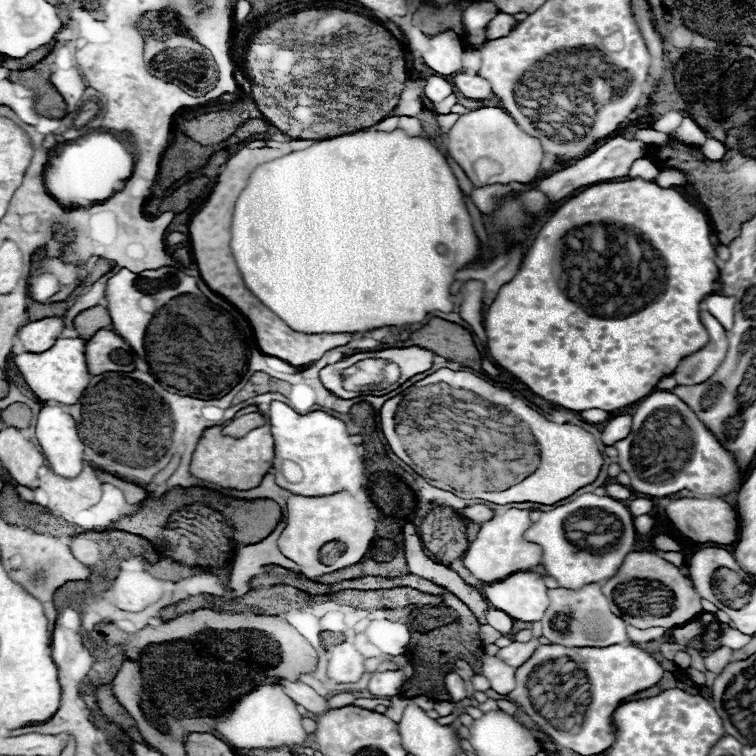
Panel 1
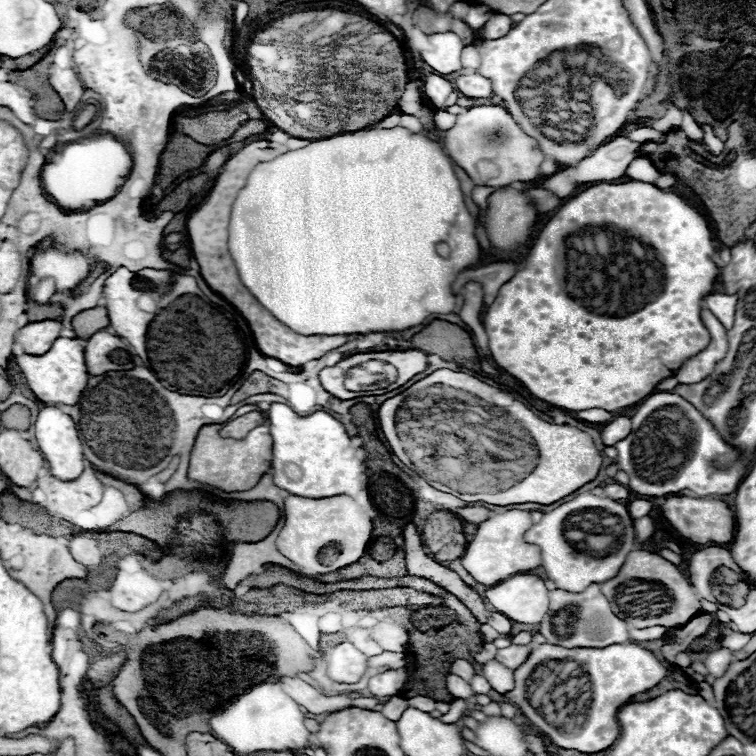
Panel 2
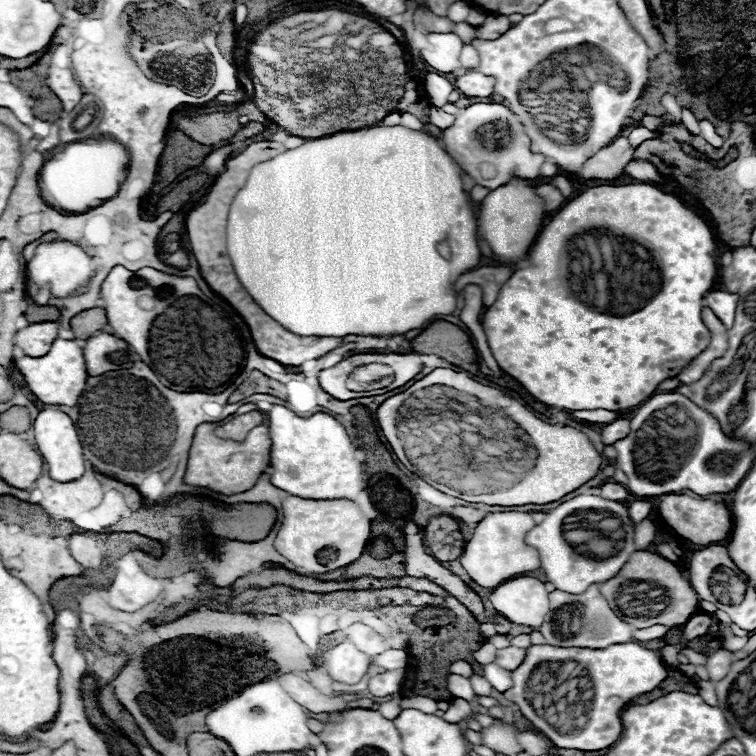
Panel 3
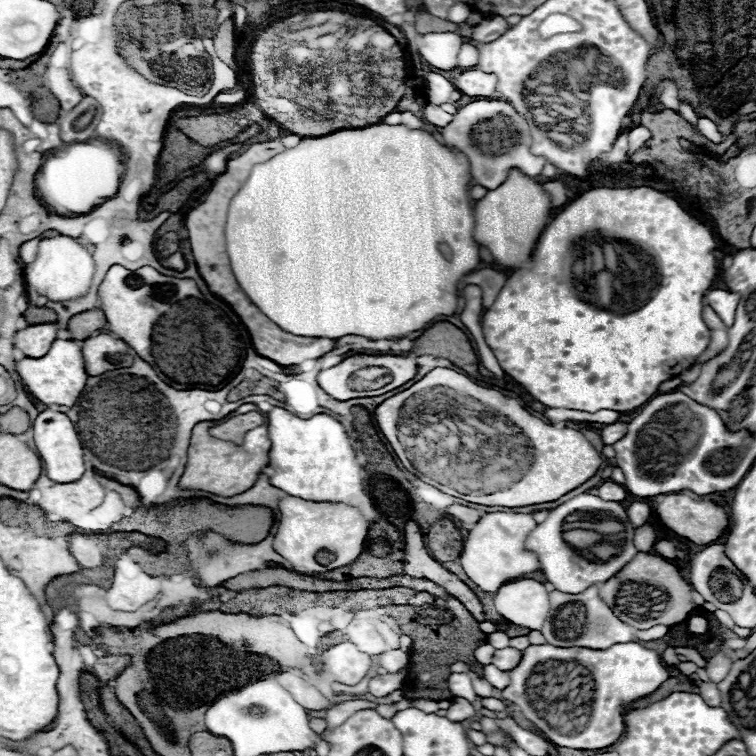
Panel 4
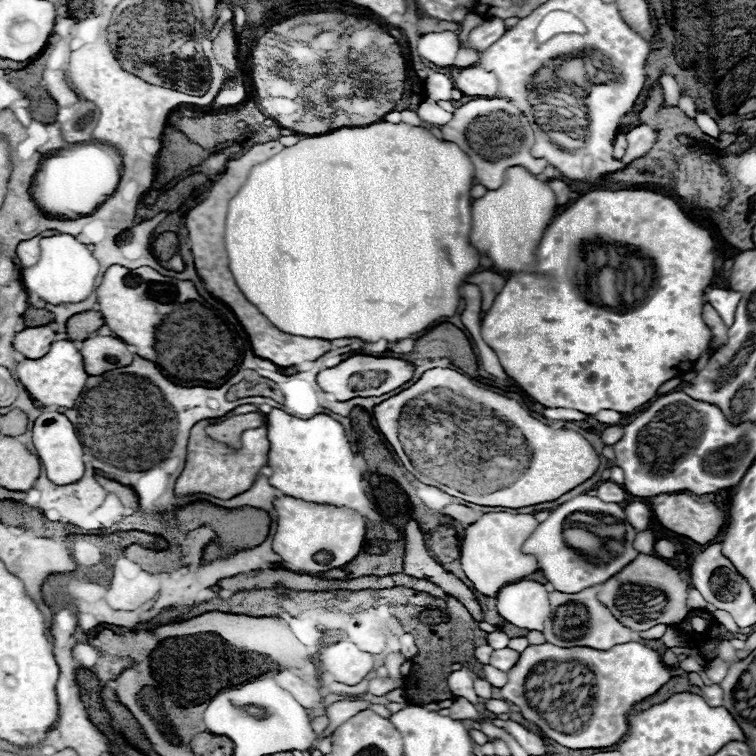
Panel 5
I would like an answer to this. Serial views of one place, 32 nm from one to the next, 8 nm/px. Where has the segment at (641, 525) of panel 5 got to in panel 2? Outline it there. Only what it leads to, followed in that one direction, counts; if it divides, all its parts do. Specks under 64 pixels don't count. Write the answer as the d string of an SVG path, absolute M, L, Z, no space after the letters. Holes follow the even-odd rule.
M634 500L634 502L628 504L628 512L630 512L632 520L648 516L650 510L652 510L652 502L650 500Z

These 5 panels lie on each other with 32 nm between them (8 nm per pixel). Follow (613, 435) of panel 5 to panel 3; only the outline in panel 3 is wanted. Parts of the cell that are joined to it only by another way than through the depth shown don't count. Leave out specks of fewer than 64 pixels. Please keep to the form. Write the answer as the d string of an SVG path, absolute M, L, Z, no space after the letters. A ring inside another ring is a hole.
M618 418L618 420L614 420L612 424L606 424L606 426L602 428L602 442L604 442L606 446L610 446L610 444L622 440L622 438L626 436L626 432L630 432L630 422Z

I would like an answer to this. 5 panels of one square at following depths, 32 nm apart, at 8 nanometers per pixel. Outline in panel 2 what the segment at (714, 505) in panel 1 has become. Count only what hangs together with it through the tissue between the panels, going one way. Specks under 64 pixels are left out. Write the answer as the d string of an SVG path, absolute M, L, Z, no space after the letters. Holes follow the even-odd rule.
M666 496L664 500L666 500L662 504L664 518L684 538L696 544L706 544L706 542L724 544L734 538L734 512L728 508L726 502L710 500L710 498L688 498L688 496Z

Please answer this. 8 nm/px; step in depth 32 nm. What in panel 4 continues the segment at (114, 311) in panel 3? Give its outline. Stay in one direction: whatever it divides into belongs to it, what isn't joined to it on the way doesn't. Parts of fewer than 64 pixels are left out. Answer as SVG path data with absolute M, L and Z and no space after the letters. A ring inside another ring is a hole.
M112 266L104 282L98 288L98 298L100 298L100 310L106 316L106 326L120 338L130 344L138 356L146 362L154 362L152 356L152 328L154 324L172 308L172 304L184 300L184 298L198 298L202 300L200 290L196 288L196 282L190 278L172 278L156 272L150 266L138 268L138 270L128 270L124 266Z

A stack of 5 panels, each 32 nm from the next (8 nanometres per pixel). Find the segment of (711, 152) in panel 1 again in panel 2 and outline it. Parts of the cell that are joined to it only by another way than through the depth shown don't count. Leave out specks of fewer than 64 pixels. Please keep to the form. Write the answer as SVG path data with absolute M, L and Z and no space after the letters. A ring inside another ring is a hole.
M702 124L700 128L702 128L702 132L704 132L704 142L708 144L708 148L710 148L714 154L720 154L722 148L724 148L724 142L722 142L718 136L714 136L712 126L710 126L710 124Z

